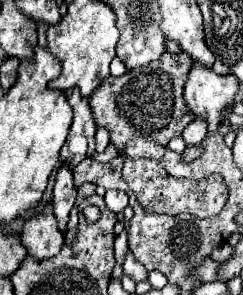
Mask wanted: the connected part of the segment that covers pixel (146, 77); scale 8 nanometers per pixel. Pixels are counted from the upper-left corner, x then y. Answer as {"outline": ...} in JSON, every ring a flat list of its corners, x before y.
{"outline":[[164,54,152,64,128,70,124,76,108,76,96,92,90,96,92,114,98,126,110,132,110,142,122,152,126,142,138,136,146,136,166,146,174,136,180,136,182,130,196,118,188,112,184,104,184,82,190,72,192,58,186,54]]}

